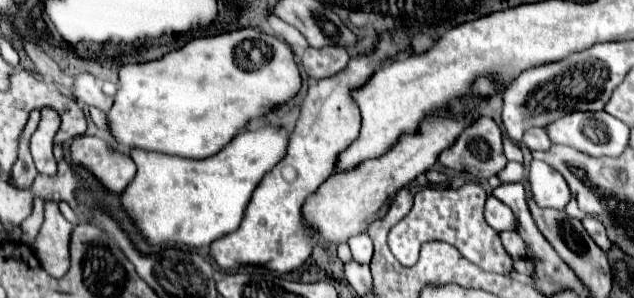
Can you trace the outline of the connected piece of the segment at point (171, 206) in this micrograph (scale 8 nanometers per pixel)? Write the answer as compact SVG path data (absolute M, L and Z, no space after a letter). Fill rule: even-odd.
M261 125L253 131L239 133L225 149L207 159L185 159L169 157L165 153L153 153L143 149L131 149L131 157L137 165L137 175L123 191L121 205L135 221L141 235L151 245L183 245L189 249L201 249L215 239L235 231L241 225L243 213L251 201L255 187L261 183L263 175L269 173L285 155L289 145L289 131L281 125Z

